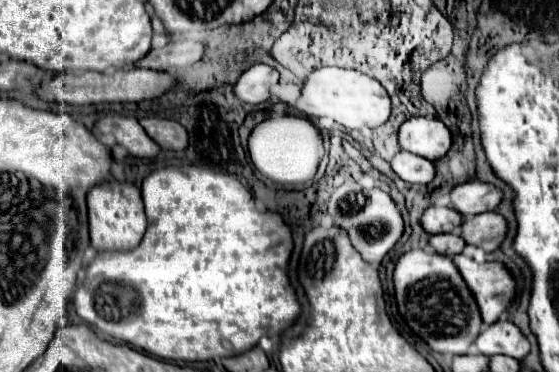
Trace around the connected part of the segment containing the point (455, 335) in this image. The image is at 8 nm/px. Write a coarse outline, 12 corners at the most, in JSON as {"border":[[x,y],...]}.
{"border":[[407,251],[399,315],[443,355],[467,355],[483,321],[451,257]]}

